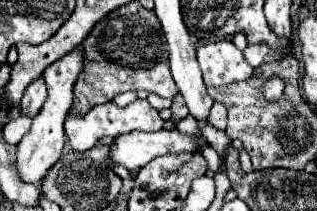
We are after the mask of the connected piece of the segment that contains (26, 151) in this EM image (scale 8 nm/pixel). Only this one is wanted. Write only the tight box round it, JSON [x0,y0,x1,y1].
[17,46,83,184]

